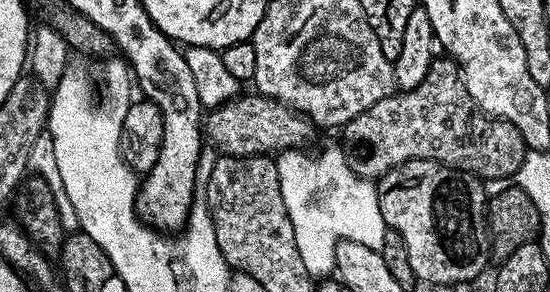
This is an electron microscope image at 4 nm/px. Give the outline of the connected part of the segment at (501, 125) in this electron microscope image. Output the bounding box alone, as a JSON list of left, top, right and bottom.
[343,55,527,182]

